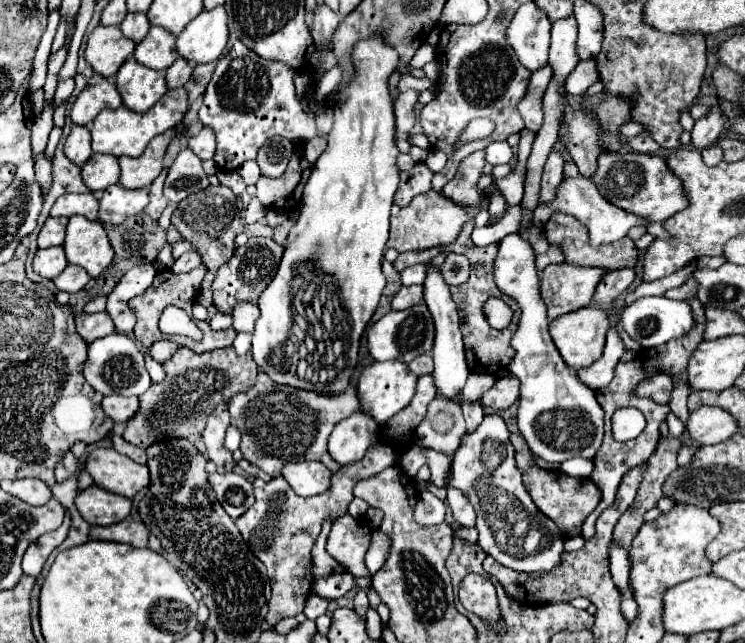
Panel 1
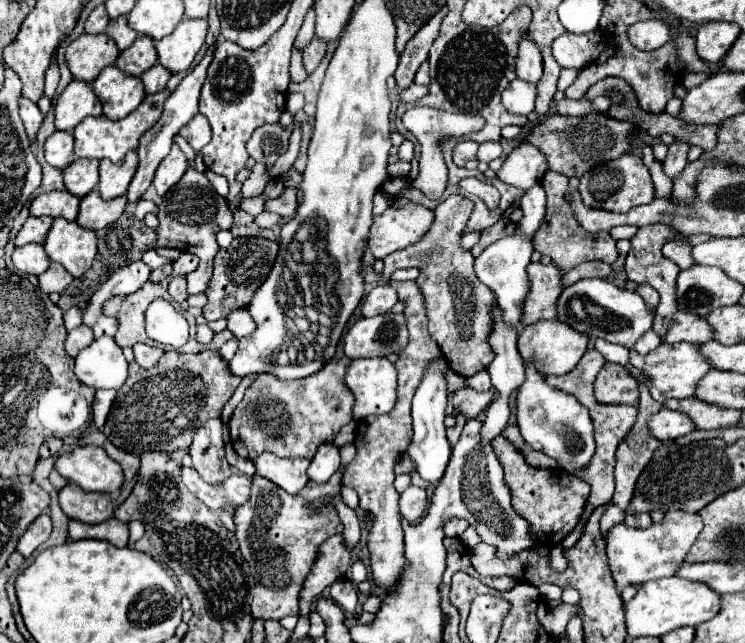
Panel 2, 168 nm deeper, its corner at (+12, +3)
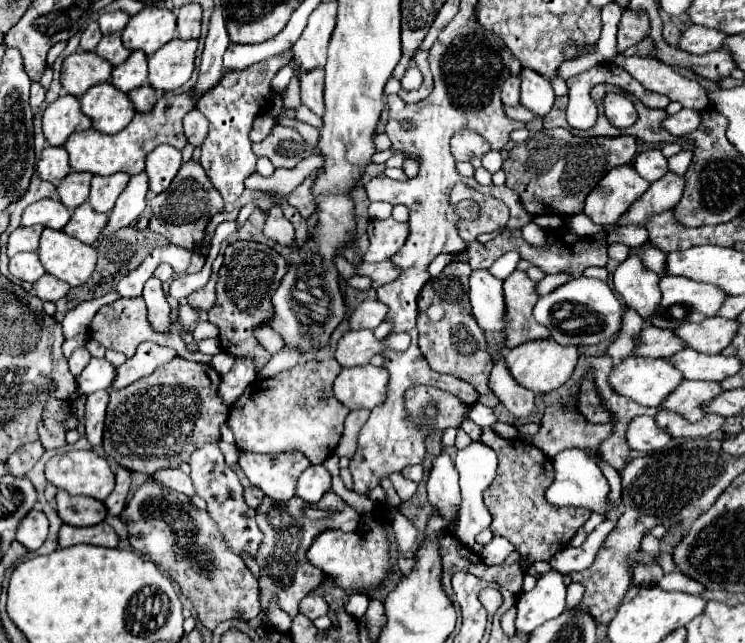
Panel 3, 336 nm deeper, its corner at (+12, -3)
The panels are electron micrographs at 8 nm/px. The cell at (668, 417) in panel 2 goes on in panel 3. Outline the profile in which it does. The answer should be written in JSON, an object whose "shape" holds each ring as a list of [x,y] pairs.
{"shape":[[[636,416],[626,430],[626,442],[636,452],[654,452],[668,444],[670,436],[664,434],[650,416]]]}

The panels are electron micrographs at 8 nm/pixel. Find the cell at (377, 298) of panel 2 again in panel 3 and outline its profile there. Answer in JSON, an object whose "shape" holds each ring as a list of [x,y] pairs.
{"shape":[[[364,300],[360,302],[350,318],[348,318],[348,324],[350,324],[350,330],[360,330],[360,328],[368,328],[368,330],[374,330],[386,316],[388,312],[388,306],[384,306],[382,302],[378,300]]]}

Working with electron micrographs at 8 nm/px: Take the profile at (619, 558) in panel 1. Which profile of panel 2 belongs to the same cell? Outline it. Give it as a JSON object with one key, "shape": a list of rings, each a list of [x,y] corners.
{"shape":[[[610,504],[608,510],[604,512],[604,516],[600,518],[600,532],[602,532],[602,536],[606,538],[610,528],[614,528],[620,522],[624,522],[624,512],[620,512],[620,508],[614,508],[614,504]]]}

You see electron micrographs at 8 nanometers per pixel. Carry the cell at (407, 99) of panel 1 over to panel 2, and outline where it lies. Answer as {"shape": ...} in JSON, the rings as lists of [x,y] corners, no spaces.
{"shape":[[[444,6],[440,12],[436,12],[436,16],[432,16],[432,20],[428,20],[428,24],[424,24],[424,28],[420,28],[420,32],[416,32],[416,36],[412,40],[408,40],[404,52],[400,54],[398,70],[394,74],[398,92],[402,92],[410,84],[414,84],[414,76],[416,76],[420,64],[428,58],[428,50],[438,36],[438,28],[440,28],[440,22],[446,16],[446,12],[448,12],[448,8]]]}

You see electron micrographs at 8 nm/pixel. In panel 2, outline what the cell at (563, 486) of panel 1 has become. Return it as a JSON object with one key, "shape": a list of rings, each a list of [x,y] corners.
{"shape":[[[496,436],[496,440],[492,440],[492,446],[504,468],[506,484],[512,488],[512,506],[532,524],[532,532],[536,534],[538,544],[546,548],[560,544],[566,534],[570,534],[572,528],[578,524],[584,512],[586,498],[590,494],[590,486],[584,480],[564,472],[562,468],[540,470],[528,466],[522,454],[502,436]]]}

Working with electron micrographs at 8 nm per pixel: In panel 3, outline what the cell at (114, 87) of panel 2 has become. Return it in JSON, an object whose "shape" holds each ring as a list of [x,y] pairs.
{"shape":[[[110,82],[92,86],[80,98],[80,110],[92,120],[92,128],[102,134],[124,130],[136,114],[128,94],[116,90]]]}

